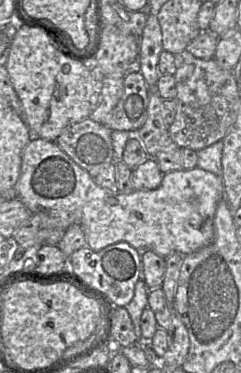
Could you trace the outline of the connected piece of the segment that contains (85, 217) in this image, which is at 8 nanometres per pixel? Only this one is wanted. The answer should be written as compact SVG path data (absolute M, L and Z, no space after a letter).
M34 137L25 146L21 154L21 171L16 184L17 198L31 211L31 213L43 213L47 216L46 227L60 227L67 229L72 224L80 224L85 232L87 247L99 251L109 245L116 243L128 243L140 251L152 251L162 257L168 257L173 253L188 255L203 247L208 246L214 240L214 217L219 201L223 198L223 182L221 177L206 170L195 167L193 169L182 169L164 173L161 185L154 190L134 190L130 193L123 193L117 190L108 190L97 185L88 171L77 165L55 142L39 137Z

